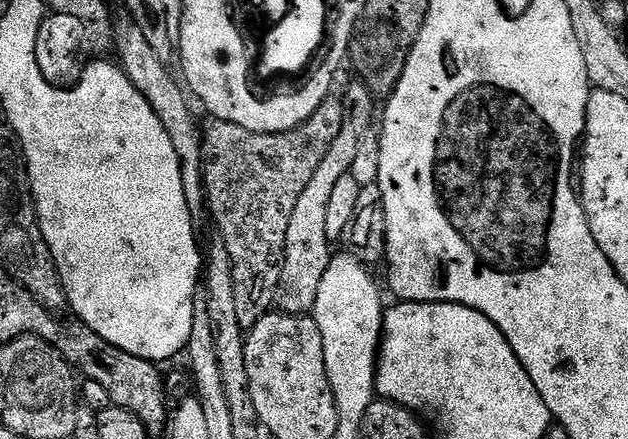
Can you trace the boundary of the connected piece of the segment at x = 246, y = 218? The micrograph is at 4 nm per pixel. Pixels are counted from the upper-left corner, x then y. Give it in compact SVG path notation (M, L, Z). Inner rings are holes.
M328 97L322 105L317 109L317 113L313 113L313 117L306 119L301 125L297 125L288 131L281 133L261 133L255 131L246 131L241 129L241 125L233 125L229 121L221 121L214 117L204 118L201 123L201 138L203 140L203 189L207 192L206 210L209 215L215 218L215 227L218 238L223 240L225 249L231 258L233 265L233 293L237 297L237 321L241 325L241 329L248 333L268 312L275 307L275 294L279 288L279 278L281 277L281 269L283 268L283 250L285 249L285 237L289 233L289 217L293 217L293 209L297 209L297 201L304 191L305 185L309 185L309 180L313 178L313 173L317 169L317 165L321 165L325 153L329 153L329 145L333 145L333 140L337 138L337 133L341 133L341 125L343 124L343 104L338 98Z

